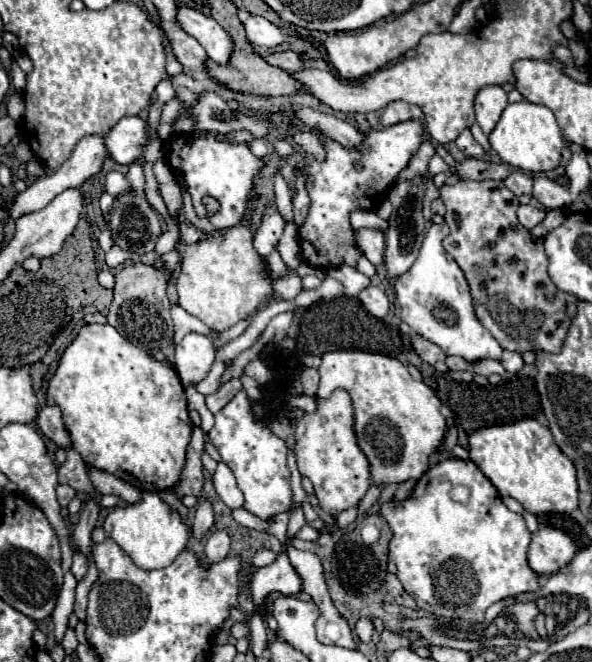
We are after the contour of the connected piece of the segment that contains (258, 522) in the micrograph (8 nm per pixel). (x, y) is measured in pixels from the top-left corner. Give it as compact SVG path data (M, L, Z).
M244 508L233 510L232 517L241 526L260 532L266 532L269 526L269 522L267 522L266 520L261 520L261 518L251 514Z

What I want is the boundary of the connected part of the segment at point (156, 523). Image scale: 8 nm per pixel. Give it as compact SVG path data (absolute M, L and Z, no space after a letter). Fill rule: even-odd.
M143 492L143 500L131 506L117 506L103 520L105 534L115 540L139 568L155 570L169 566L187 544L187 526L181 522L179 514L173 512L157 492Z

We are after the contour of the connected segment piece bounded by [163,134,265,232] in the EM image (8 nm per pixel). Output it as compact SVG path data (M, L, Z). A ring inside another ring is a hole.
M201 134L201 136L173 136L163 142L165 146L165 158L171 168L179 168L181 178L187 184L187 192L193 198L193 208L197 212L205 210L203 196L213 196L219 200L221 208L217 214L209 216L209 222L217 230L227 230L235 224L239 224L245 216L251 192L253 192L253 178L265 168L265 162L255 158L249 150L249 144L235 144L223 138L217 138L215 134Z

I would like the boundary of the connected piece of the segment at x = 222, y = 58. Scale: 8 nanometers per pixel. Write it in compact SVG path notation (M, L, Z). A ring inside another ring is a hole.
M177 8L177 22L187 34L199 40L213 62L227 64L233 44L227 32L211 16L205 16L193 8Z

